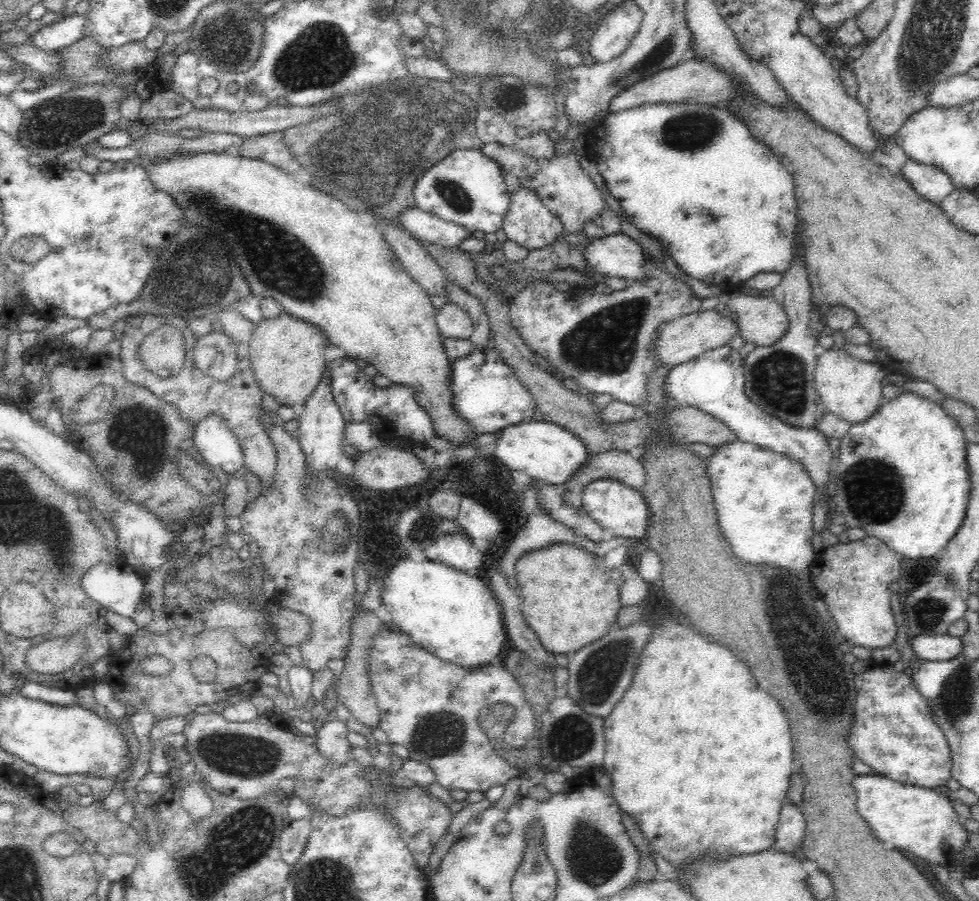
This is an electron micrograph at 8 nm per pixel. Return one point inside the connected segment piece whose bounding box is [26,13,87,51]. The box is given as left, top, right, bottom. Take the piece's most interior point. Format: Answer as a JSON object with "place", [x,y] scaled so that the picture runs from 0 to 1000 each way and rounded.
{"place":[70,32]}

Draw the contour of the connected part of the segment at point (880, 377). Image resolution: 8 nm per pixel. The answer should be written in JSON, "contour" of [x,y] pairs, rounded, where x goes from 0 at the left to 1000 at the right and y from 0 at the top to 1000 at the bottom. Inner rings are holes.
{"contour":[[[850,385],[836,394],[831,423],[836,444],[844,451],[844,455],[872,471],[886,466],[899,451],[905,413],[895,402],[882,402],[861,386]]]}

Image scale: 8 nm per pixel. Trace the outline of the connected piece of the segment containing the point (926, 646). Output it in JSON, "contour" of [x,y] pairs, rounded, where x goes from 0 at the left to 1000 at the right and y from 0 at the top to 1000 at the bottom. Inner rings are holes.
{"contour":[[[968,704],[937,705],[930,707],[928,714],[936,728],[944,734],[970,733],[983,724],[982,708]]]}

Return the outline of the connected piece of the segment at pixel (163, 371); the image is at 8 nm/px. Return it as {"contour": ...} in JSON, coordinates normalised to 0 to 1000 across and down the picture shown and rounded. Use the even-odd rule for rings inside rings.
{"contour":[[[176,361],[156,366],[143,383],[143,401],[159,418],[173,421],[180,417],[189,404],[186,370]]]}

